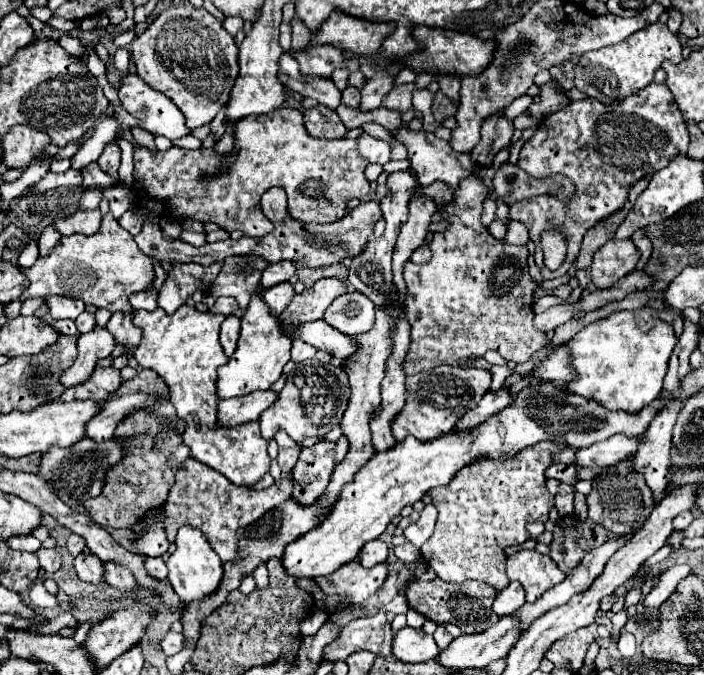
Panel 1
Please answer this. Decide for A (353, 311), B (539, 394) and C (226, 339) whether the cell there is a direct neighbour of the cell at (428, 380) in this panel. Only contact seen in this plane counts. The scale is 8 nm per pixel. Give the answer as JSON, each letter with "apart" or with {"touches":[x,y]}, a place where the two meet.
{"A":"apart","B":{"touches":[426,439]},"C":"apart"}

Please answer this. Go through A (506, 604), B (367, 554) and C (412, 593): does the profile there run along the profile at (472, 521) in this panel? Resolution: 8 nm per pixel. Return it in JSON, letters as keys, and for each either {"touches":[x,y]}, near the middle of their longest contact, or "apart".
{"A":{"touches":[504,587]},"B":"apart","C":{"touches":[469,579]}}

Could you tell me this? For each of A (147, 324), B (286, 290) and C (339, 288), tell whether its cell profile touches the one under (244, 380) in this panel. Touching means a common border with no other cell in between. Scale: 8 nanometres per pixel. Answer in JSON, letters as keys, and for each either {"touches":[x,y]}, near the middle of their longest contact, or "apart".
{"A":{"touches":[217,379]},"B":{"touches":[267,305]},"C":{"touches":[284,329]}}

